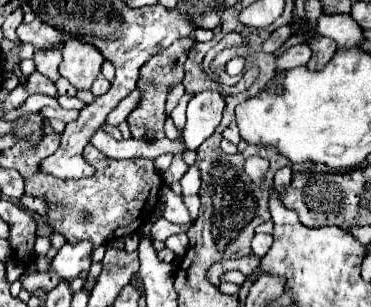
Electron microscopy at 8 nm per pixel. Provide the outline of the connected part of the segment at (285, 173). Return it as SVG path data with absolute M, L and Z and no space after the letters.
M280 168L274 176L274 190L276 190L276 196L280 198L282 196L282 190L286 190L286 186L290 184L292 180L292 168Z

